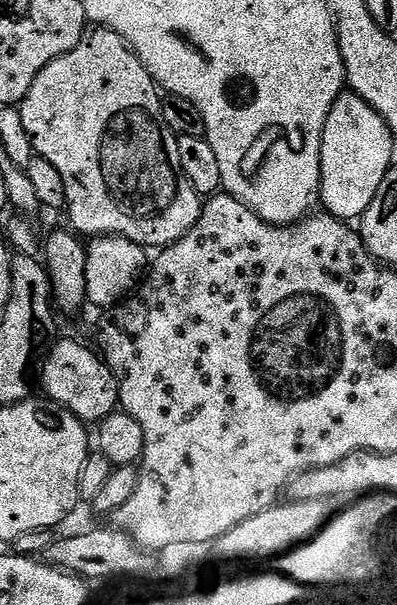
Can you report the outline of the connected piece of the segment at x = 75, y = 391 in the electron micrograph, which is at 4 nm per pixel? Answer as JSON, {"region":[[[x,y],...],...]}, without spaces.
{"region":[[[60,337],[56,341],[41,363],[41,378],[42,374],[42,393],[50,401],[58,402],[66,410],[73,412],[73,416],[77,416],[84,424],[101,423],[105,416],[120,409],[119,381],[115,379],[115,373],[96,351],[94,354],[75,338]]]}

